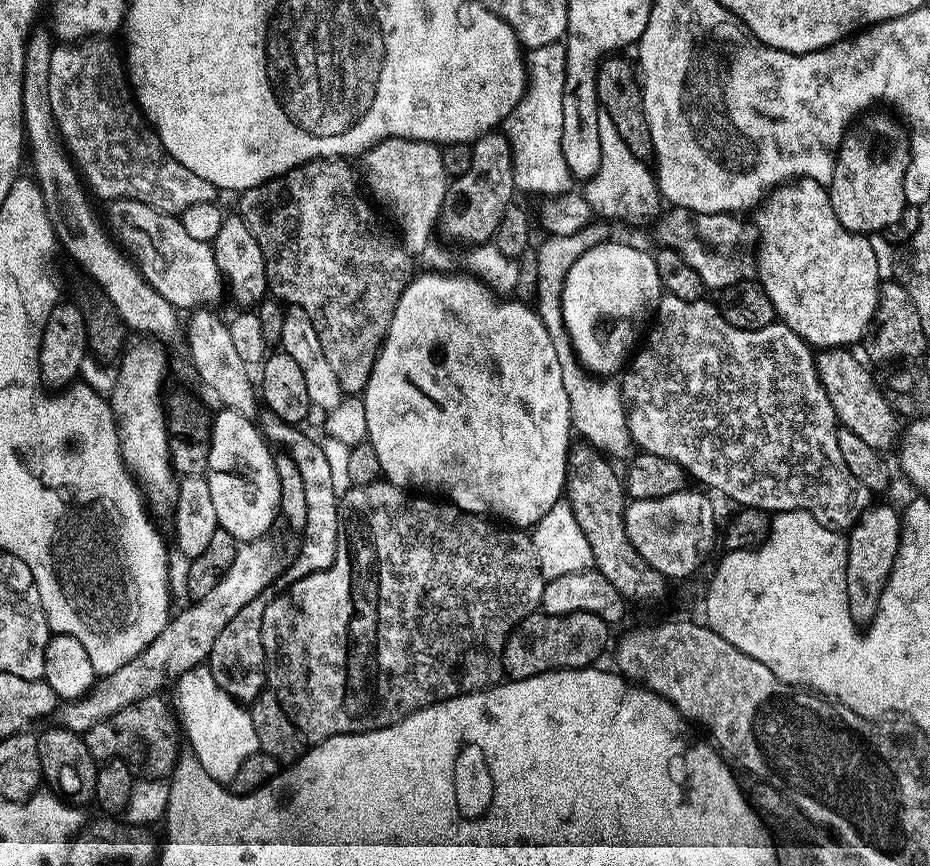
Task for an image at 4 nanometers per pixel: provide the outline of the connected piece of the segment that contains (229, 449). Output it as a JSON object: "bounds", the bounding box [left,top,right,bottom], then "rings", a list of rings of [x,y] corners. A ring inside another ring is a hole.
{"bounds":[206,410,281,542],"rings":[[[220,410],[211,421],[208,444],[206,479],[220,527],[225,528],[237,542],[265,537],[272,523],[281,515],[276,456],[269,442],[249,417]]]}

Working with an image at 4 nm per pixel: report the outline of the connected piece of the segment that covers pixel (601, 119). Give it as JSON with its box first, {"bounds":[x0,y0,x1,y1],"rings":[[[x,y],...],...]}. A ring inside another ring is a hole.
{"bounds":[582,110,662,224],"rings":[[[603,110],[598,114],[598,138],[602,142],[602,162],[582,188],[582,195],[592,207],[593,213],[608,222],[625,220],[628,224],[635,220],[648,220],[652,215],[655,217],[661,211],[662,197],[656,186],[653,169],[645,161],[630,154],[630,149],[626,147],[626,142],[622,142],[610,114]]]}

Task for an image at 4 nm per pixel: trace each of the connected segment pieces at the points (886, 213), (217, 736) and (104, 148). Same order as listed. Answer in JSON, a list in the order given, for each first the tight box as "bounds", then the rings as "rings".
[{"bounds":[826,115,909,234],"rings":[[[872,115],[857,119],[844,135],[836,152],[832,181],[826,186],[838,222],[861,234],[883,233],[890,222],[898,222],[898,214],[906,207],[904,175],[909,154],[905,129],[888,116]]]},{"bounds":[174,666,260,785],"rings":[[[207,666],[189,668],[192,673],[192,700],[174,702],[174,712],[179,727],[186,737],[187,747],[196,755],[196,761],[218,783],[231,785],[234,773],[241,767],[250,754],[260,751],[258,734],[254,734],[254,722],[241,701],[226,694]]]},{"bounds":[50,36,218,214],"rings":[[[90,36],[86,40],[64,42],[53,47],[50,54],[50,110],[56,119],[57,133],[71,159],[74,161],[83,183],[93,193],[104,199],[137,200],[159,212],[179,214],[190,206],[213,203],[218,196],[218,189],[198,178],[194,170],[186,170],[162,146],[156,133],[144,119],[128,83],[126,64],[112,49],[113,41],[99,36]]]}]

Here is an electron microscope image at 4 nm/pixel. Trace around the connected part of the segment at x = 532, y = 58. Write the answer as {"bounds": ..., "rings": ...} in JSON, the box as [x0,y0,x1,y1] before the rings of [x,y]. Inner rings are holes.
{"bounds":[503,42,574,198],"rings":[[[557,42],[531,49],[526,56],[528,69],[528,90],[524,97],[514,106],[503,125],[503,135],[508,137],[508,145],[512,148],[512,183],[515,191],[533,192],[539,198],[560,196],[573,187],[574,181],[566,166],[566,158],[562,158],[562,142],[558,133],[562,130],[562,86],[566,74],[566,50],[563,43]]]}

